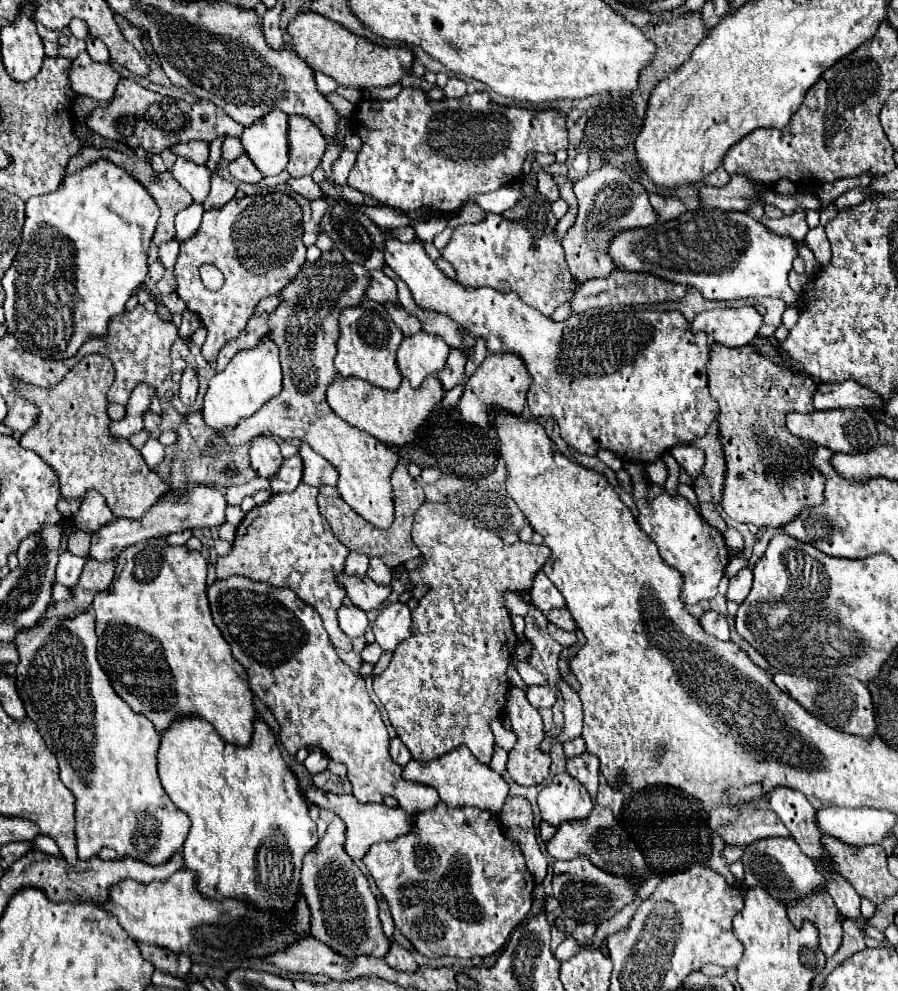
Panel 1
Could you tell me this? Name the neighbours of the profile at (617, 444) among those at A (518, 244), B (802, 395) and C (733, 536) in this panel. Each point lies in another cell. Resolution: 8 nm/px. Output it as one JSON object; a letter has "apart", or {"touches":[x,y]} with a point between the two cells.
{"A":{"touches":[504,292]},"B":{"touches":[707,382]},"C":"apart"}

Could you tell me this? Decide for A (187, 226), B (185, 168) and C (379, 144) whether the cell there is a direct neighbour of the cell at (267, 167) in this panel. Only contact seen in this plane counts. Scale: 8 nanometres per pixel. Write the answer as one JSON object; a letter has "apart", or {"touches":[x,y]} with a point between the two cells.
{"A":"apart","B":"apart","C":"apart"}

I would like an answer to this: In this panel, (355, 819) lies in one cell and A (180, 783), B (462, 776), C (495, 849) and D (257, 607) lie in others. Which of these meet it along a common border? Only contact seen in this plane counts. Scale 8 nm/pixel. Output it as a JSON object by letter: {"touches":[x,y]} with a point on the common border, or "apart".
{"A":{"touches":[306,799]},"B":"apart","C":{"touches":[390,841]},"D":{"touches":[365,802]}}

